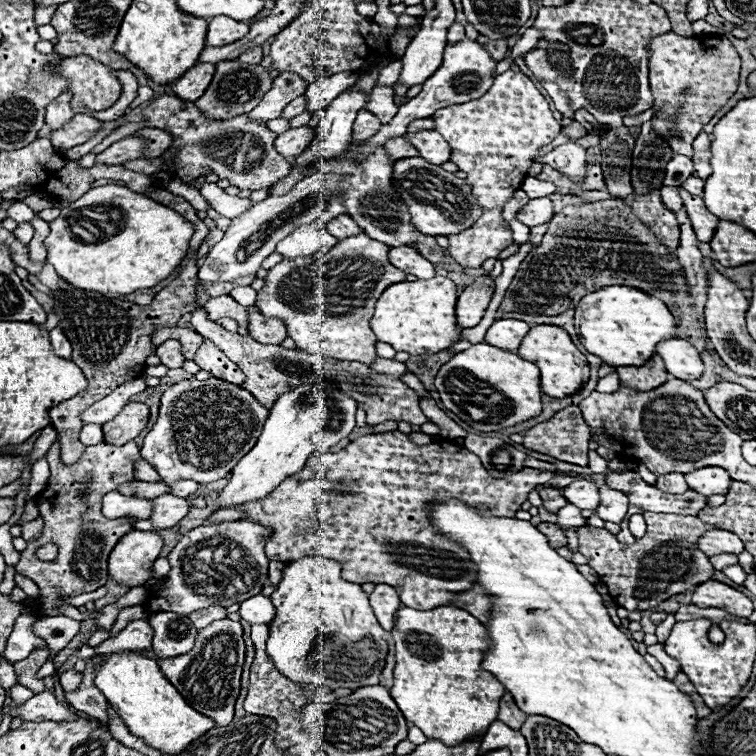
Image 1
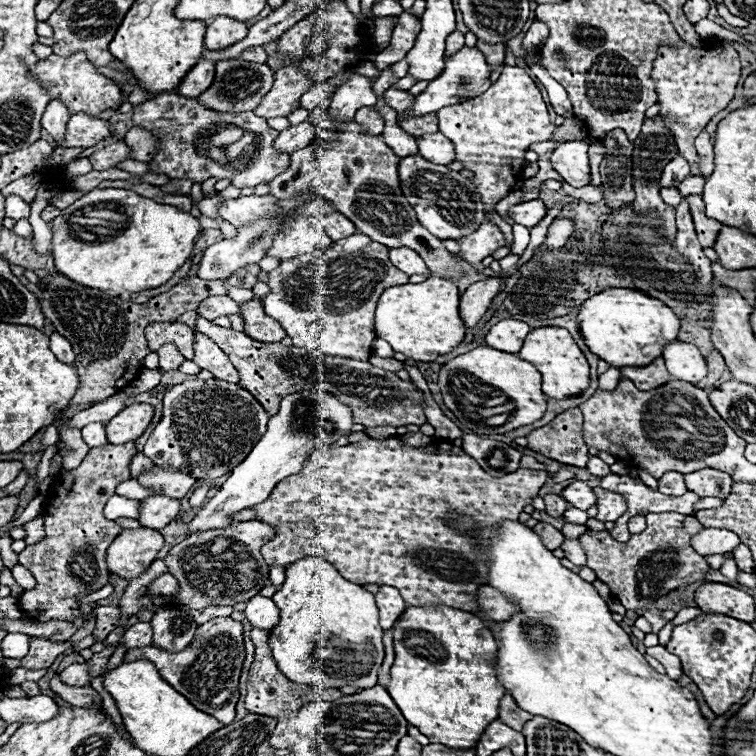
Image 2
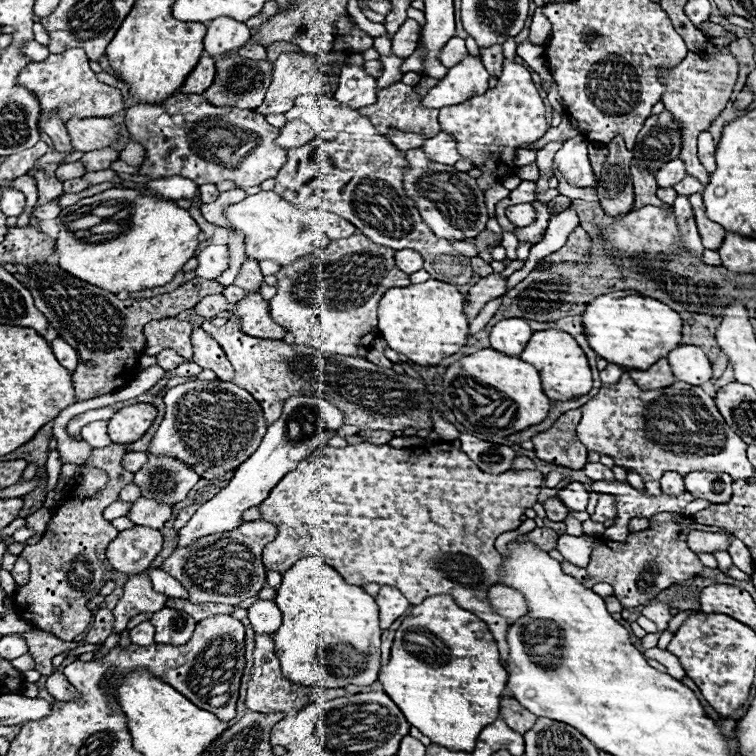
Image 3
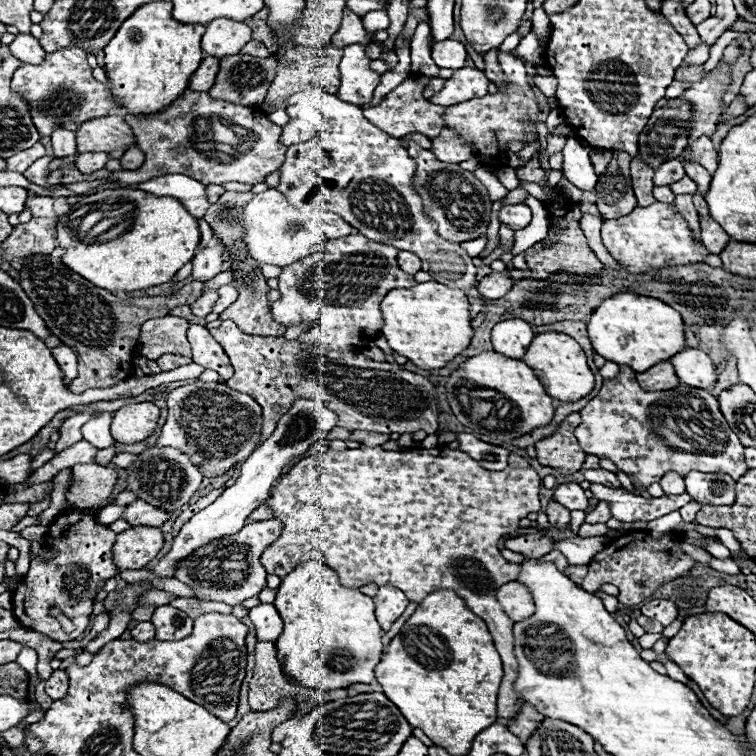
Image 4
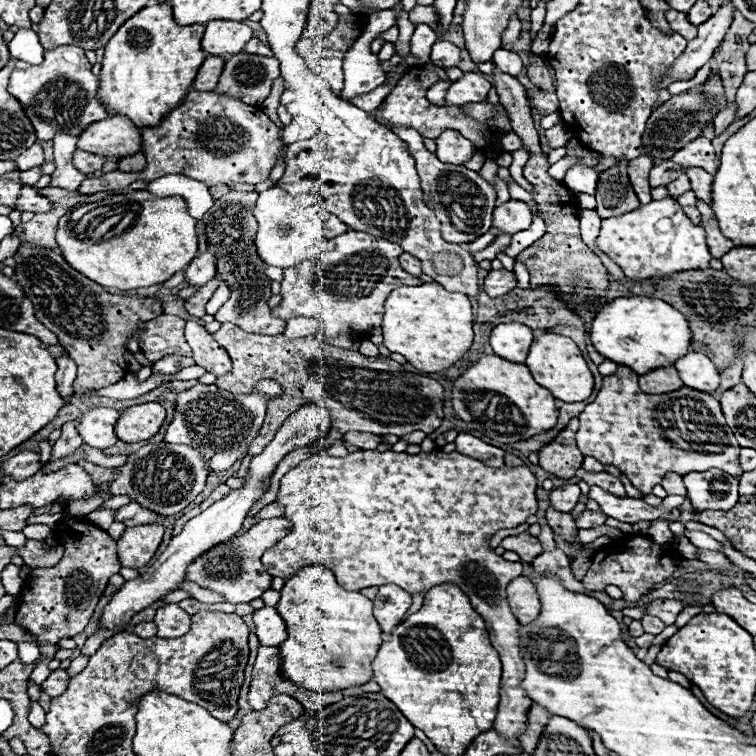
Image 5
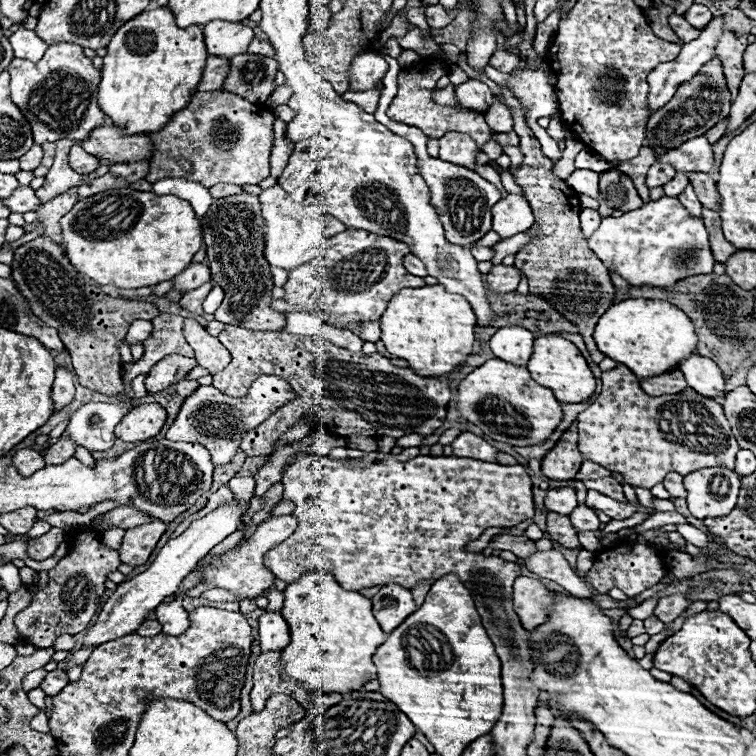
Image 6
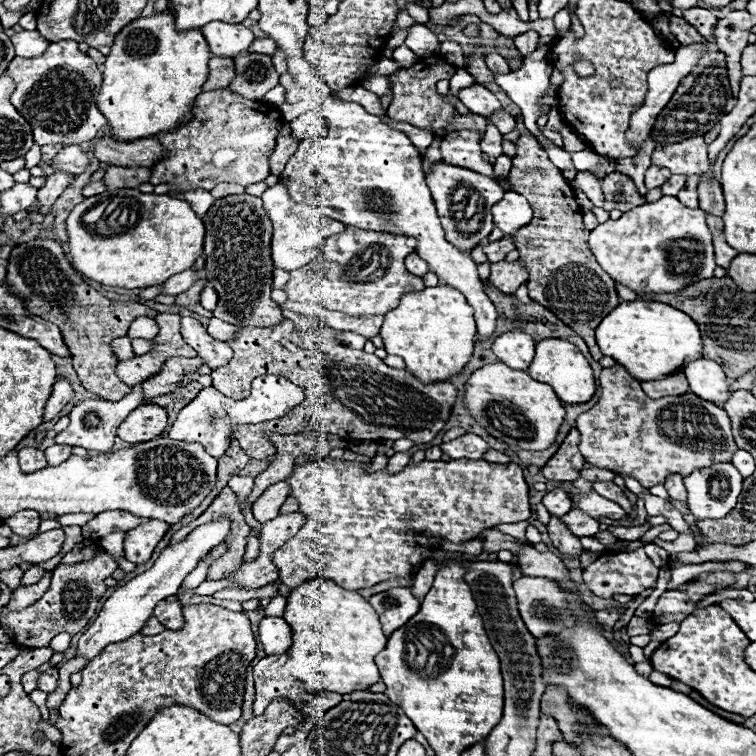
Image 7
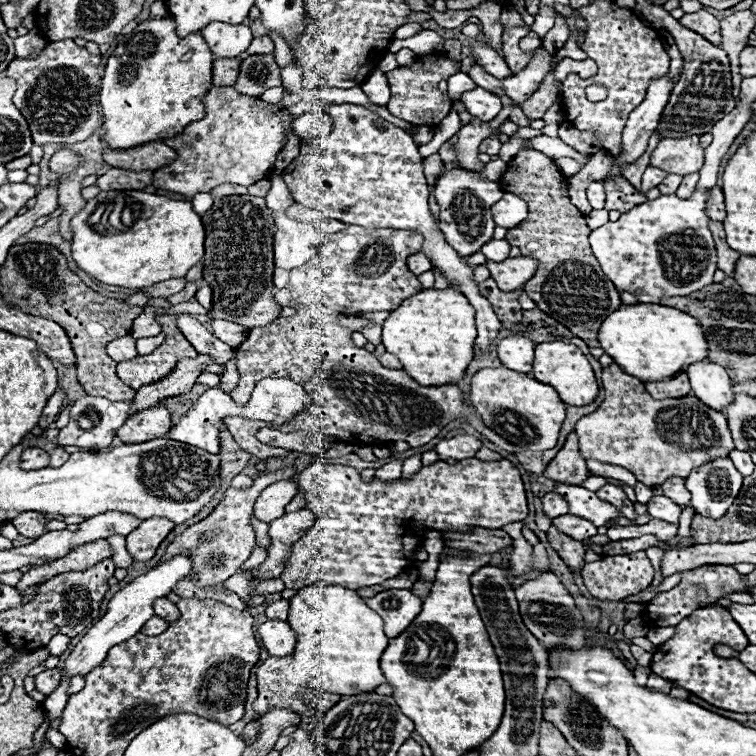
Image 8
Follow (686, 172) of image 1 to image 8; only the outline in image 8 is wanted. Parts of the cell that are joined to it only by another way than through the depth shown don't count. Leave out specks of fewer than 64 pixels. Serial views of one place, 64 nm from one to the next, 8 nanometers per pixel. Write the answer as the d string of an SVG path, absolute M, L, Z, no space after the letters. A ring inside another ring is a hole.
M646 168L644 176L642 176L642 192L646 192L648 188L654 188L658 184L662 184L662 180L666 178L666 172L660 168Z

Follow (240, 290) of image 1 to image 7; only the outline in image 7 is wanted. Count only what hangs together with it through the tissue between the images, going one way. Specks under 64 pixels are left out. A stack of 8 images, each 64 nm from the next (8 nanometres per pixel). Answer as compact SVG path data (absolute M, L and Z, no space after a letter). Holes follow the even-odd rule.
M206 286L202 290L202 296L200 296L200 304L206 308L206 310L214 310L216 308L216 302L218 302L218 294L212 286Z

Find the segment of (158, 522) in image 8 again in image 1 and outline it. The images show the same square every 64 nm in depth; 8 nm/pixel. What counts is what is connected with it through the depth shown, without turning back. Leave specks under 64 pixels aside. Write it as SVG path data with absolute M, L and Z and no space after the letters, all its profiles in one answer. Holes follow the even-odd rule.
M134 530L118 540L110 558L108 572L118 584L130 588L144 586L152 576L152 564L164 546L162 536L154 530Z

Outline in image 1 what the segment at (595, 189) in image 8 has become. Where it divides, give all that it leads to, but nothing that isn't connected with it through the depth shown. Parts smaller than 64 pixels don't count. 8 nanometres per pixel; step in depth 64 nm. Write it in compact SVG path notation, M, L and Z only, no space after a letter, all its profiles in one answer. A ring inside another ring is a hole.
M576 142L562 144L546 156L537 155L534 161L556 168L576 184L580 184L586 176L586 148L582 148Z

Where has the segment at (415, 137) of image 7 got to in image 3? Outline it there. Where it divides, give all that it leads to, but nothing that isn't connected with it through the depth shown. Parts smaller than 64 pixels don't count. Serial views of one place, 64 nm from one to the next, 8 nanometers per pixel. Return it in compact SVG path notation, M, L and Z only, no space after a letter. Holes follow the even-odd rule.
M420 148L408 150L406 158L410 168L408 172L404 172L404 188L408 196L416 200L422 218L436 232L436 236L450 242L460 242L478 236L486 228L488 208L484 192L478 186L476 178L470 178L466 172L458 172L454 166L430 160Z

